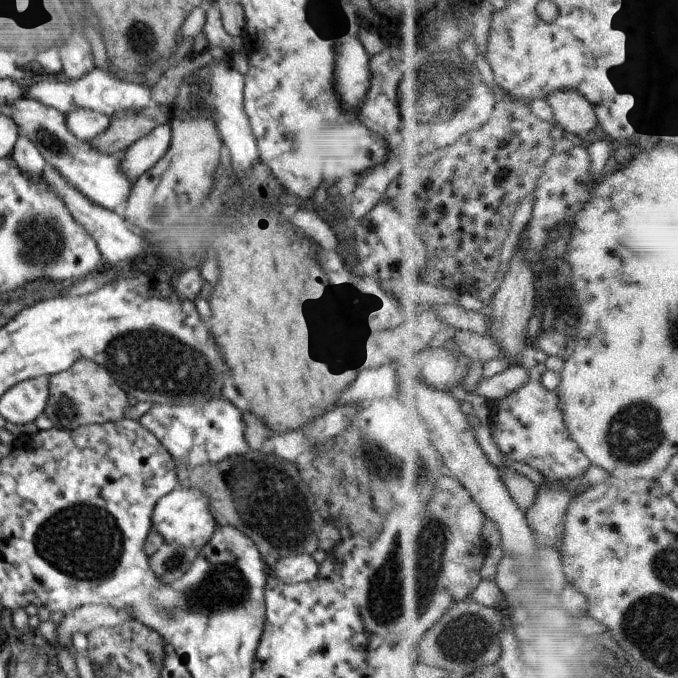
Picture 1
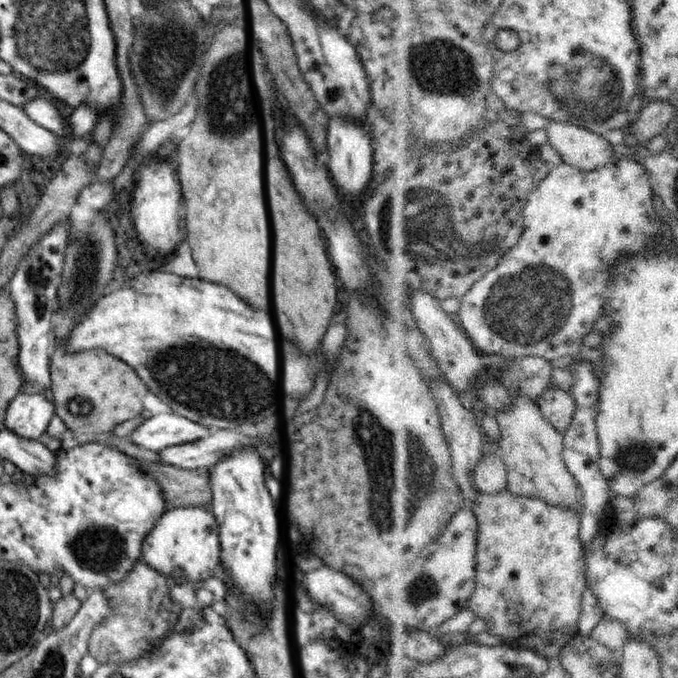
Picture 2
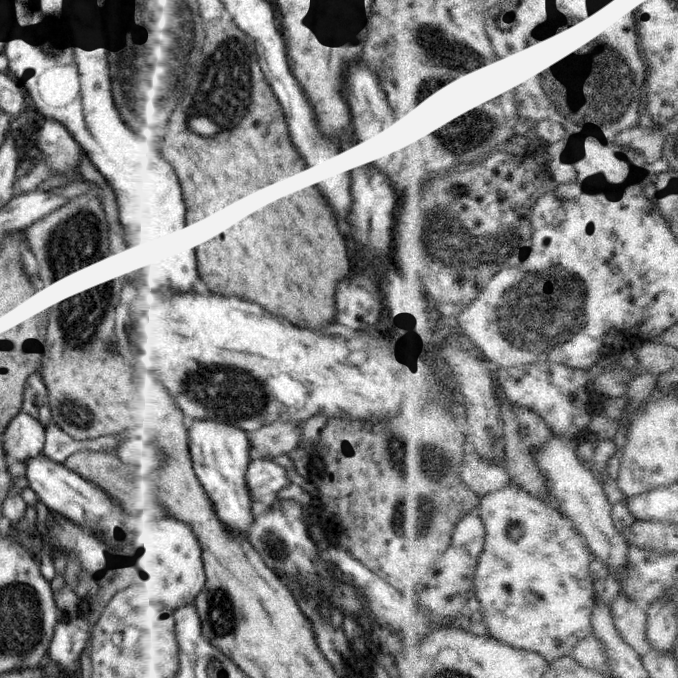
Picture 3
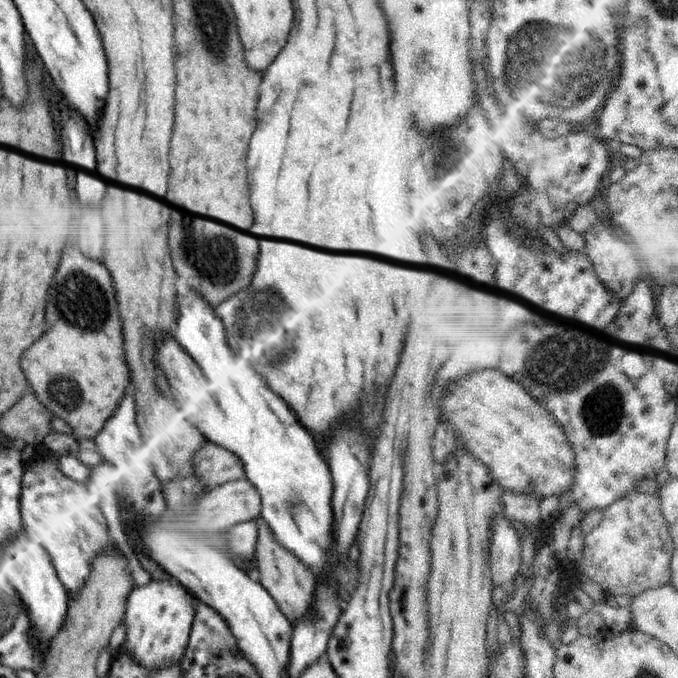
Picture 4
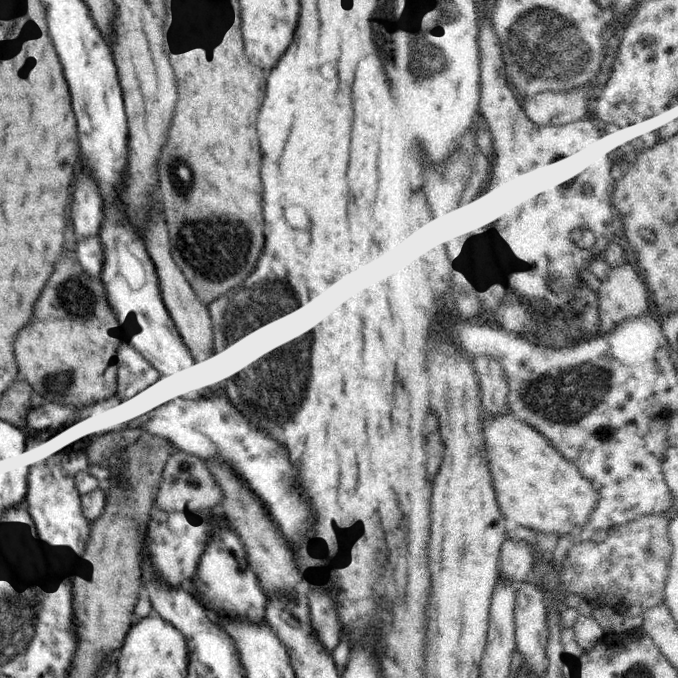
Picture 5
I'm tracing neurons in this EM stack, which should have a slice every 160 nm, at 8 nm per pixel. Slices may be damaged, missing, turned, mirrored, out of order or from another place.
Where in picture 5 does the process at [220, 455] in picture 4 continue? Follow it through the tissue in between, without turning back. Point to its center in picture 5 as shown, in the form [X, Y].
[187, 486]

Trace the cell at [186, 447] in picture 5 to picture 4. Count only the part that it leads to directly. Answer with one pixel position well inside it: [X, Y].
[282, 461]

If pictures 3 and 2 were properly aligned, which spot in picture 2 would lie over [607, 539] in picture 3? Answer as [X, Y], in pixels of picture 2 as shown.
[597, 540]

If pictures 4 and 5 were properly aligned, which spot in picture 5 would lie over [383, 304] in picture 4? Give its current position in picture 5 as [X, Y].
[380, 330]

